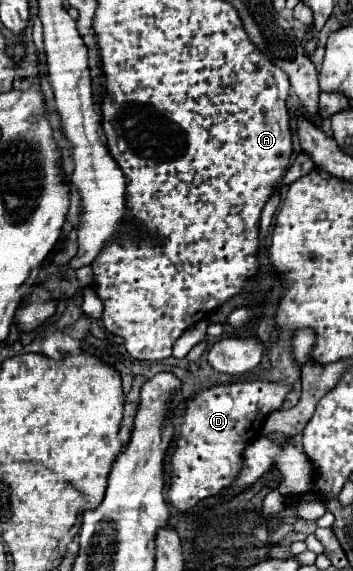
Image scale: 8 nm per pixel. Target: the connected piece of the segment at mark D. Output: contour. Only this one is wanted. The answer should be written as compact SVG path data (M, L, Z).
M264 379L243 383L231 383L217 385L205 391L197 391L191 401L187 401L185 417L181 423L179 441L175 447L175 453L171 455L171 485L169 485L169 503L177 509L191 509L201 499L217 495L221 489L229 487L231 481L237 477L241 469L241 453L247 443L255 441L261 435L263 421L269 413L281 409L288 392L294 390L294 386L285 386L279 382L270 382Z

